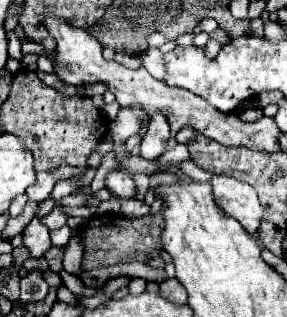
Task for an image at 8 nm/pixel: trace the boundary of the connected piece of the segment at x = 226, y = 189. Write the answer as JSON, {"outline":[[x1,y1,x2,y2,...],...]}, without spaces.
{"outline":[[213,175,213,201,227,215,237,219,247,233,255,233,261,223,261,203,249,183,237,181,227,175]]}

